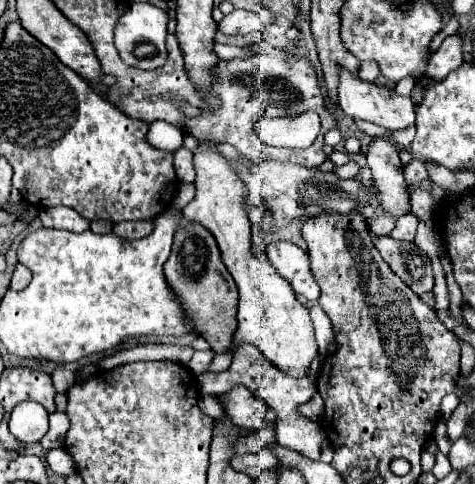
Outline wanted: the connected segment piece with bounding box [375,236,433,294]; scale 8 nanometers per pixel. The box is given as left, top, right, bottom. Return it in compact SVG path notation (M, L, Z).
M377 236L375 248L389 268L409 286L413 292L425 294L433 288L433 272L427 254L415 242L395 240L391 236Z

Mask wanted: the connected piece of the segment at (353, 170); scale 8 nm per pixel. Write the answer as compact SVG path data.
M349 162L349 164L345 164L345 166L337 166L337 168L335 168L335 174L337 174L339 178L357 178L359 172L361 172L361 166L359 166L357 162Z

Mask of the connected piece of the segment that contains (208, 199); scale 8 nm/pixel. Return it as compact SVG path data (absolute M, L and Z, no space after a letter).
M211 142L199 144L193 162L197 170L197 194L195 200L183 208L183 216L189 222L201 224L215 236L223 254L223 262L239 288L239 328L233 334L231 350L215 354L209 370L227 370L237 346L253 344L263 350L263 354L283 372L299 378L305 376L311 360L317 354L313 324L307 310L295 300L295 292L289 288L289 282L281 278L281 274L271 264L257 260L251 254L251 222L247 218L245 204L241 204L241 192L245 192L245 188L241 188L241 180L229 172L229 164L225 164L225 158L213 150Z

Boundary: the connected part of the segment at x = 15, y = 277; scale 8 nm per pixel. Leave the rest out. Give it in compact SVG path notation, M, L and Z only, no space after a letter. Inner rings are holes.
M15 264L15 268L13 268L13 274L11 274L11 288L13 290L23 290L27 284L29 284L29 280L31 280L31 272L29 272L29 268L25 268L23 264Z

